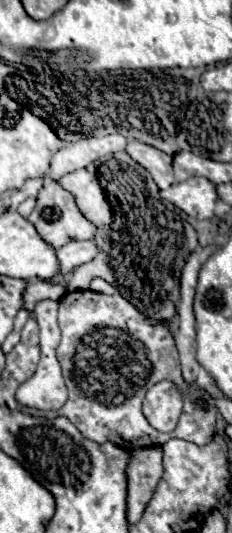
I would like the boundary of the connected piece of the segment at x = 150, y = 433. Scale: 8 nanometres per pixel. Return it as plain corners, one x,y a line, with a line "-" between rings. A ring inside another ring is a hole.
72,291
60,299
60,329
62,341
58,345
58,361
70,397
60,411
28,409
30,415
48,419
56,419
58,415
66,417
86,439
96,443
110,441
122,449
164,445
174,433
166,435
148,425
142,413
142,399
146,389
166,379
178,387
184,399
184,419
178,423
176,437
184,437
196,445
208,445
212,441
216,425
214,401
202,387
188,385
182,379
174,337
164,323
148,321
148,317
120,297
120,293
100,295
92,291
-
196,397
204,397
208,407
198,409
194,405

